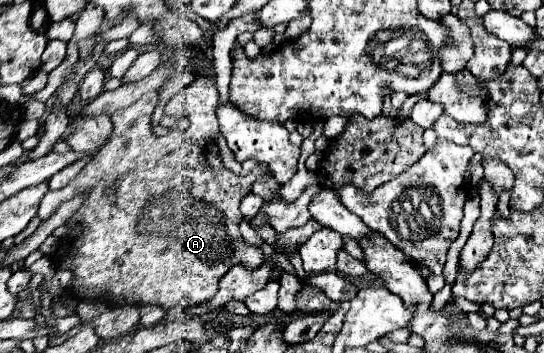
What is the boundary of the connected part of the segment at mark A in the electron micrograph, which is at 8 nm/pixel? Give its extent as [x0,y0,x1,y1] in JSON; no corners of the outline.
[38,76,270,310]

